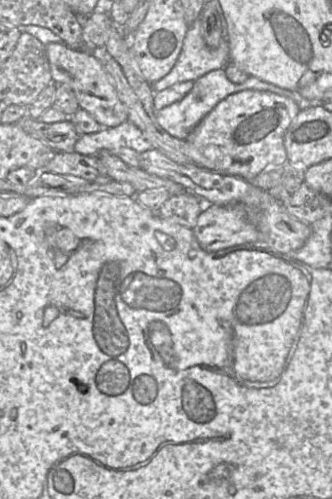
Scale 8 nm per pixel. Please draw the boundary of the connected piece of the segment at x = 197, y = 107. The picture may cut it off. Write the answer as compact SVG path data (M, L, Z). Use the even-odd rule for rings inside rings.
M223 68L212 70L205 75L199 77L194 82L192 90L179 102L165 106L156 112L157 123L171 136L178 139L186 139L191 131L206 117L206 115L227 96L240 92L242 90L258 90L269 91L278 95L282 95L292 99L300 108L304 110L311 106L311 102L302 97L298 92L289 91L279 88L273 84L264 82L256 77L249 76L247 80L241 84L231 82Z

